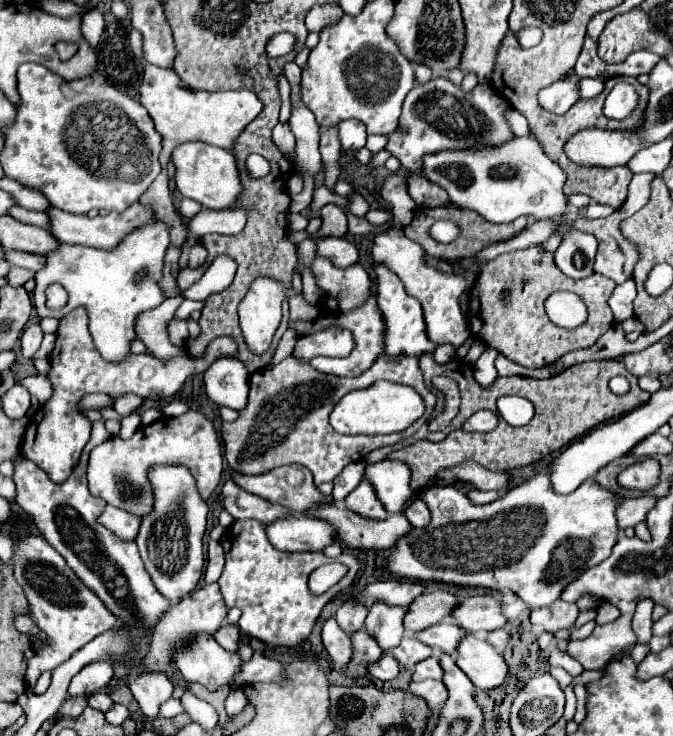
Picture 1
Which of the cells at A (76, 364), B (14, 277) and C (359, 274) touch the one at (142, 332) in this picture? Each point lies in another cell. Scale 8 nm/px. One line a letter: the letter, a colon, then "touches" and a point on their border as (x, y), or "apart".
A: touches (165, 359)
B: apart
C: apart

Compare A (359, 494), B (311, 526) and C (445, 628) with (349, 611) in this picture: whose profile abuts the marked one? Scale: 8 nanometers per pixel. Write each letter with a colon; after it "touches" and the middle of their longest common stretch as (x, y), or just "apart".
A: apart
B: apart
C: apart

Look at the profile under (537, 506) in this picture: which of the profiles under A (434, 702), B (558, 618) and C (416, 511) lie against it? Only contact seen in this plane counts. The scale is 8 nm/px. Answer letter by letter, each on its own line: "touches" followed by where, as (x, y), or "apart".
A: apart
B: touches (546, 606)
C: touches (429, 513)

